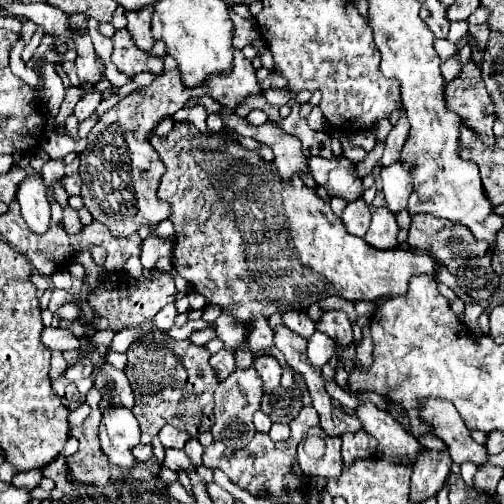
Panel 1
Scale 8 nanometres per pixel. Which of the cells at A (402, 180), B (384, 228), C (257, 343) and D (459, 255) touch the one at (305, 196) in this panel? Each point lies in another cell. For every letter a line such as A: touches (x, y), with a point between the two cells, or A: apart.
A: apart
B: touches (376, 247)
C: touches (256, 314)
D: touches (417, 250)

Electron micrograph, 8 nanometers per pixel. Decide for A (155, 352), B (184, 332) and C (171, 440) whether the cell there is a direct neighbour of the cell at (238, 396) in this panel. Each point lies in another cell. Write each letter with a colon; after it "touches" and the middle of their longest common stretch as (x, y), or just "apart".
A: touches (213, 405)
B: apart
C: apart

